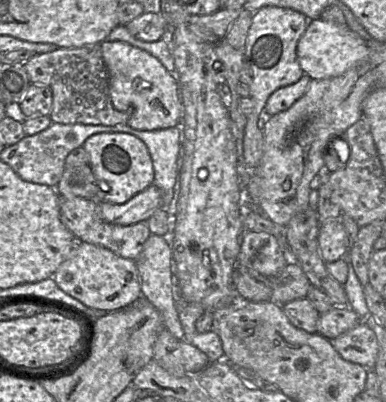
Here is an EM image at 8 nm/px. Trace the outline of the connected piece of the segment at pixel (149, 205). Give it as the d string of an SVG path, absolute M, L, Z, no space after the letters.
M152 184L124 204L106 201L98 204L105 222L127 226L147 221L157 209L163 207L163 195L157 186Z

